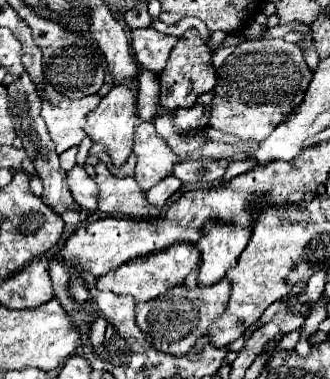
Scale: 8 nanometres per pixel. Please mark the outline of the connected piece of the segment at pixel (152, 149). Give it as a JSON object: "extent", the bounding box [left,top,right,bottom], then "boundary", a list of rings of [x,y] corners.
{"extent":[133,121,181,191],"boundary":[[[151,121],[136,128],[133,152],[137,153],[135,181],[141,191],[149,191],[155,183],[173,175],[173,167],[181,159],[167,147],[165,139],[157,135]]]}

